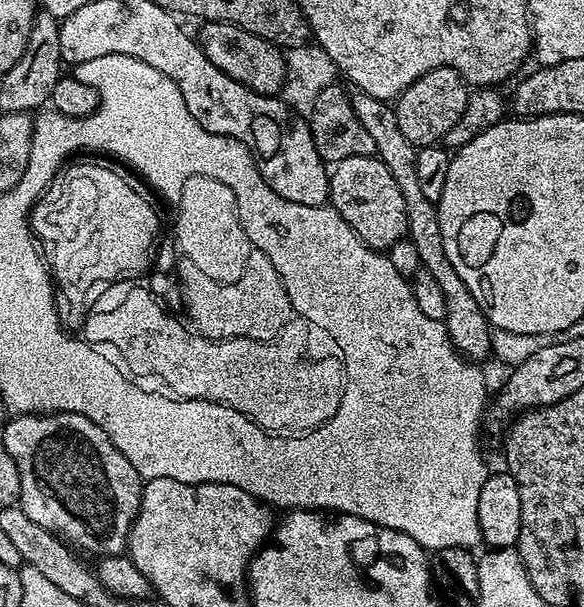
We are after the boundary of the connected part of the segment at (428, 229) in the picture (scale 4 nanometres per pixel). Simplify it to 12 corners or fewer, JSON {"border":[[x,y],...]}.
{"border":[[354,91],[359,122],[407,202],[407,239],[443,290],[449,336],[491,336],[455,274],[437,204],[419,190],[417,149],[386,101]]}

